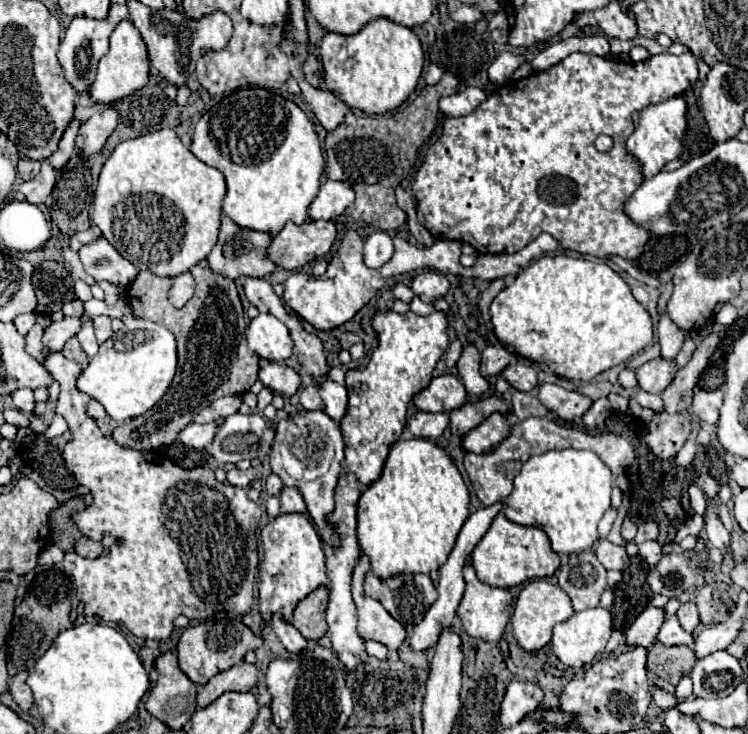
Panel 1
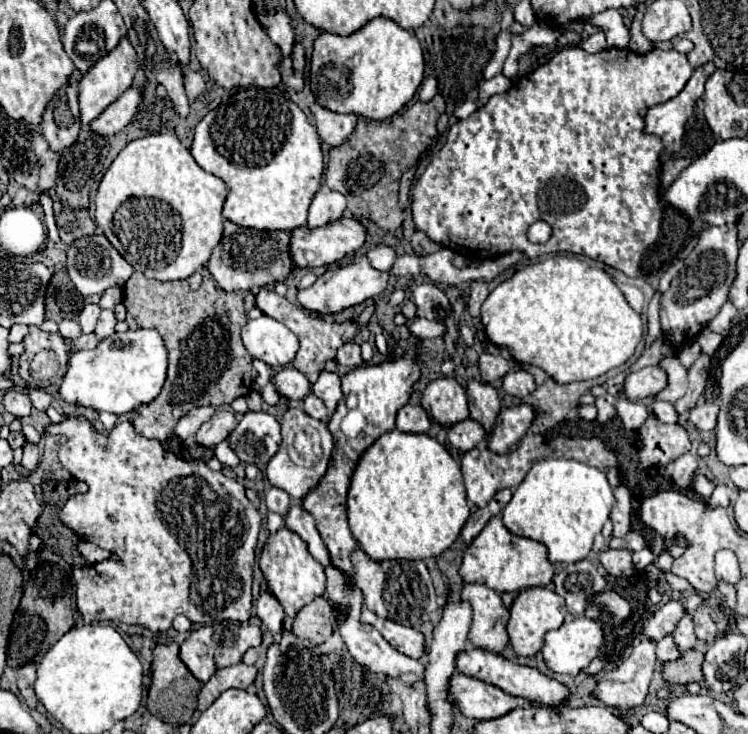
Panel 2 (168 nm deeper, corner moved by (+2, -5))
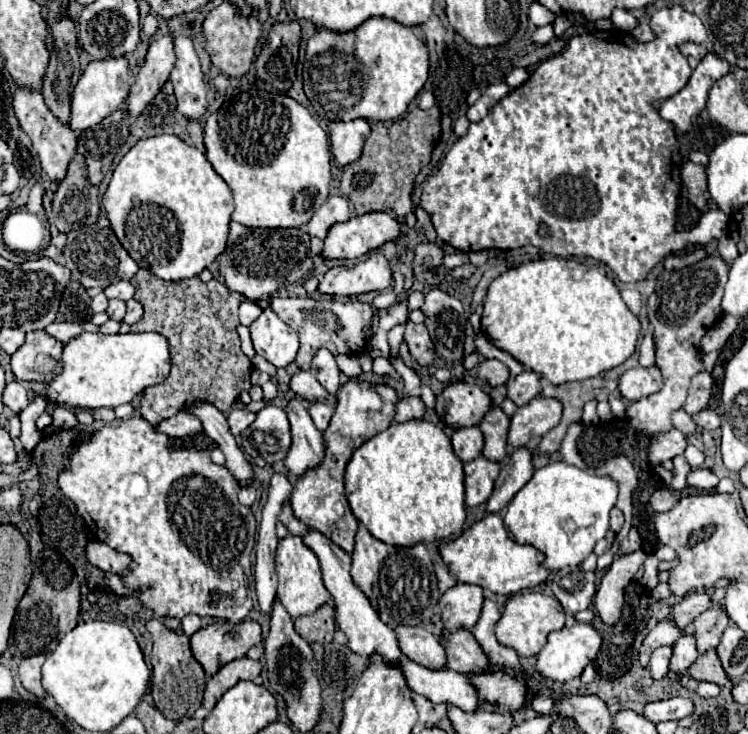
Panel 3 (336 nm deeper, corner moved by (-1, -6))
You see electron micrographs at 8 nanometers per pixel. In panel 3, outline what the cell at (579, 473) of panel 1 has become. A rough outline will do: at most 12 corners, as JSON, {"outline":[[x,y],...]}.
{"outline":[[556,460],[510,500],[514,542],[580,566],[618,484]]}

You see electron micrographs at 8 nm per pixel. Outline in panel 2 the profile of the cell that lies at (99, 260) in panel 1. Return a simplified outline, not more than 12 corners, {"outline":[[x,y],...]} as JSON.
{"outline":[[103,233],[67,249],[67,273],[83,297],[125,285],[133,267]]}

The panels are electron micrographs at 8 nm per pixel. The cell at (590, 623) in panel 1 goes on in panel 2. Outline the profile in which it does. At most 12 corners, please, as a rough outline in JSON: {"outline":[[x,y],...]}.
{"outline":[[567,619],[545,635],[551,671],[575,677],[599,655],[601,625]]}

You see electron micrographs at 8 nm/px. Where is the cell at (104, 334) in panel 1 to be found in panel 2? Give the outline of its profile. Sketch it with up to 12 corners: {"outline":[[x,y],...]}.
{"outline":[[101,311],[97,329],[97,339],[115,333],[115,319],[113,311]]}

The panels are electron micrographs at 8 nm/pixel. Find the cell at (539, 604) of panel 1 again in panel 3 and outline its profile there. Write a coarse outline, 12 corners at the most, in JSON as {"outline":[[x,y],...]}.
{"outline":[[554,596],[508,598],[496,624],[502,646],[534,656],[564,626]]}

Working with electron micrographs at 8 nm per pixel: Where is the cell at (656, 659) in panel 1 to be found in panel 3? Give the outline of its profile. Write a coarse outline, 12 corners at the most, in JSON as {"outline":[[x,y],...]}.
{"outline":[[714,650],[698,656],[688,674],[696,680],[732,686]]}

